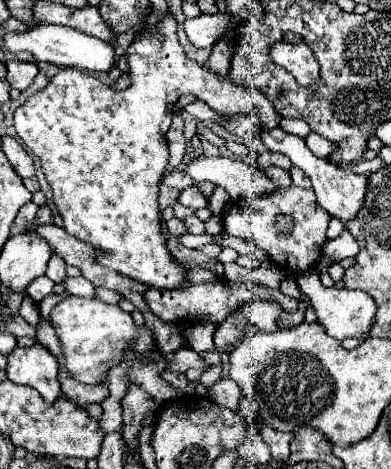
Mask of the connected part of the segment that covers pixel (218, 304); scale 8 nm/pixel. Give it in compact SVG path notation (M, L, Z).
M219 281L219 283L203 283L203 285L193 285L193 287L179 287L179 289L149 289L145 293L145 301L151 307L151 311L157 313L157 317L167 319L167 321L179 321L179 319L199 319L199 321L211 321L211 323L221 323L227 313L235 311L235 307L243 301L251 299L267 299L267 301L277 301L285 311L297 311L299 303L297 299L285 297L279 289L265 287L261 283L231 283L231 281Z

